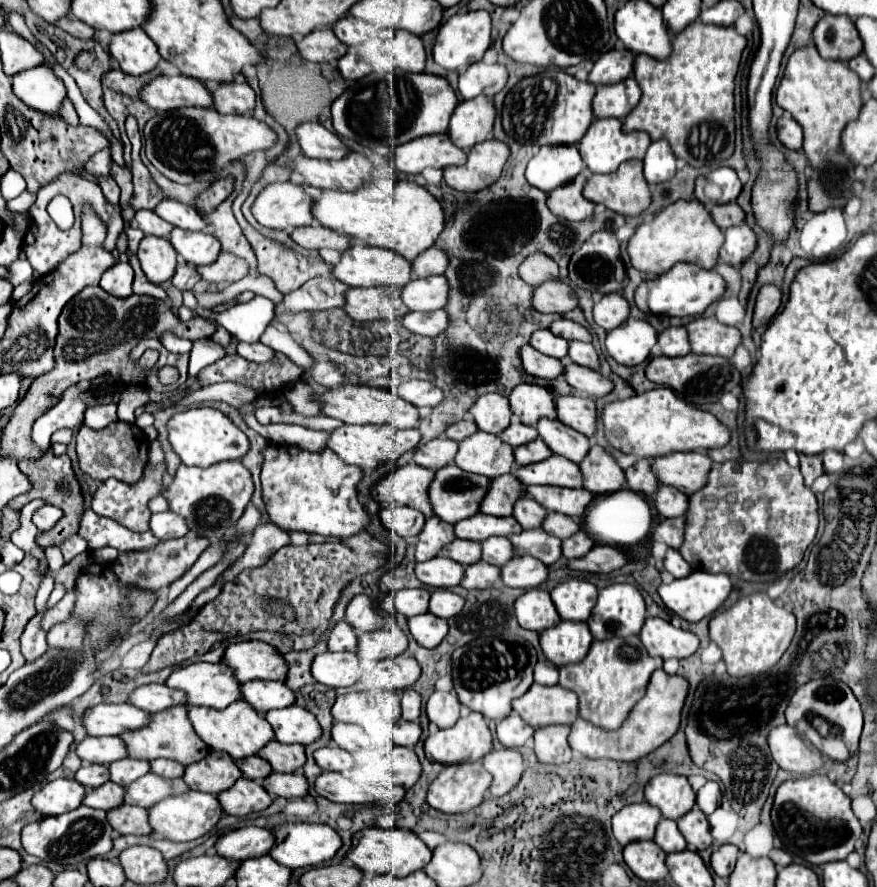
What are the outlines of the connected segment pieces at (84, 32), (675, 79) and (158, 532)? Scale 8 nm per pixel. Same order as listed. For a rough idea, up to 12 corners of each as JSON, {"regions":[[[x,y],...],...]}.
{"regions":[[[65,16],[57,22],[59,28],[81,40],[93,40],[95,30],[77,20]],[[695,20],[665,60],[637,54],[623,130],[693,168],[735,152],[747,38]],[[167,510],[151,514],[151,532],[159,540],[189,532],[183,516]]]}

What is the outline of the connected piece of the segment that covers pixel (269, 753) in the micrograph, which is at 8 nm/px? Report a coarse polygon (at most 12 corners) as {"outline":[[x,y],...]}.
{"outline":[[271,740],[259,750],[275,772],[297,772],[305,746]]}

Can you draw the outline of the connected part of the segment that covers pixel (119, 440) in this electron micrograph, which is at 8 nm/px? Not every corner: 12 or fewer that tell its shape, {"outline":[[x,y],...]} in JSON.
{"outline":[[113,422],[81,426],[79,468],[93,480],[141,478],[145,434]]}

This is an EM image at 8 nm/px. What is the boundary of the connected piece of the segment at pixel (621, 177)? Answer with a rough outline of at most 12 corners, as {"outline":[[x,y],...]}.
{"outline":[[643,162],[591,174],[583,196],[617,214],[651,204]]}

